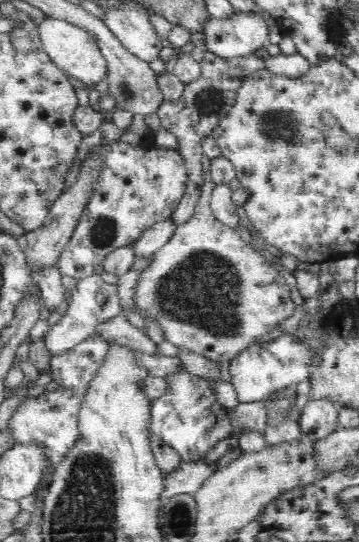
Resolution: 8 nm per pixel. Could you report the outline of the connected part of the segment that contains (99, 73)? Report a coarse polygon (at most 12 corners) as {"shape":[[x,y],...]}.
{"shape":[[46,16],[42,48],[87,85],[105,78],[106,60],[86,29]]}

